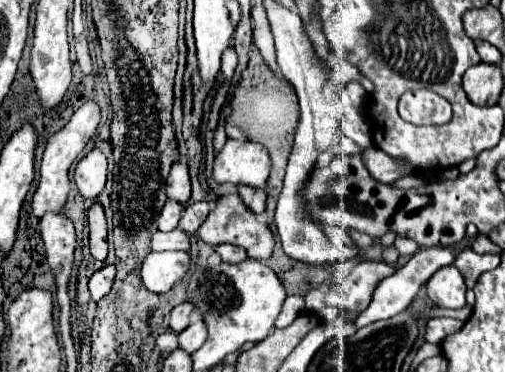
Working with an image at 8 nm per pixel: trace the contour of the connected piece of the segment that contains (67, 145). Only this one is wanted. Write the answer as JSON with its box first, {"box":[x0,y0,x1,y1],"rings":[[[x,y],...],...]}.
{"box":[32,100,100,218],"rings":[[[88,100],[84,106],[80,106],[74,112],[70,122],[60,132],[50,136],[46,150],[44,150],[44,156],[42,156],[42,164],[40,164],[40,184],[38,184],[38,190],[32,198],[32,210],[34,210],[36,218],[42,218],[46,212],[64,212],[64,204],[66,204],[66,198],[70,192],[68,170],[70,170],[72,162],[84,150],[88,140],[94,136],[98,122],[100,122],[100,108],[94,100]]]}

